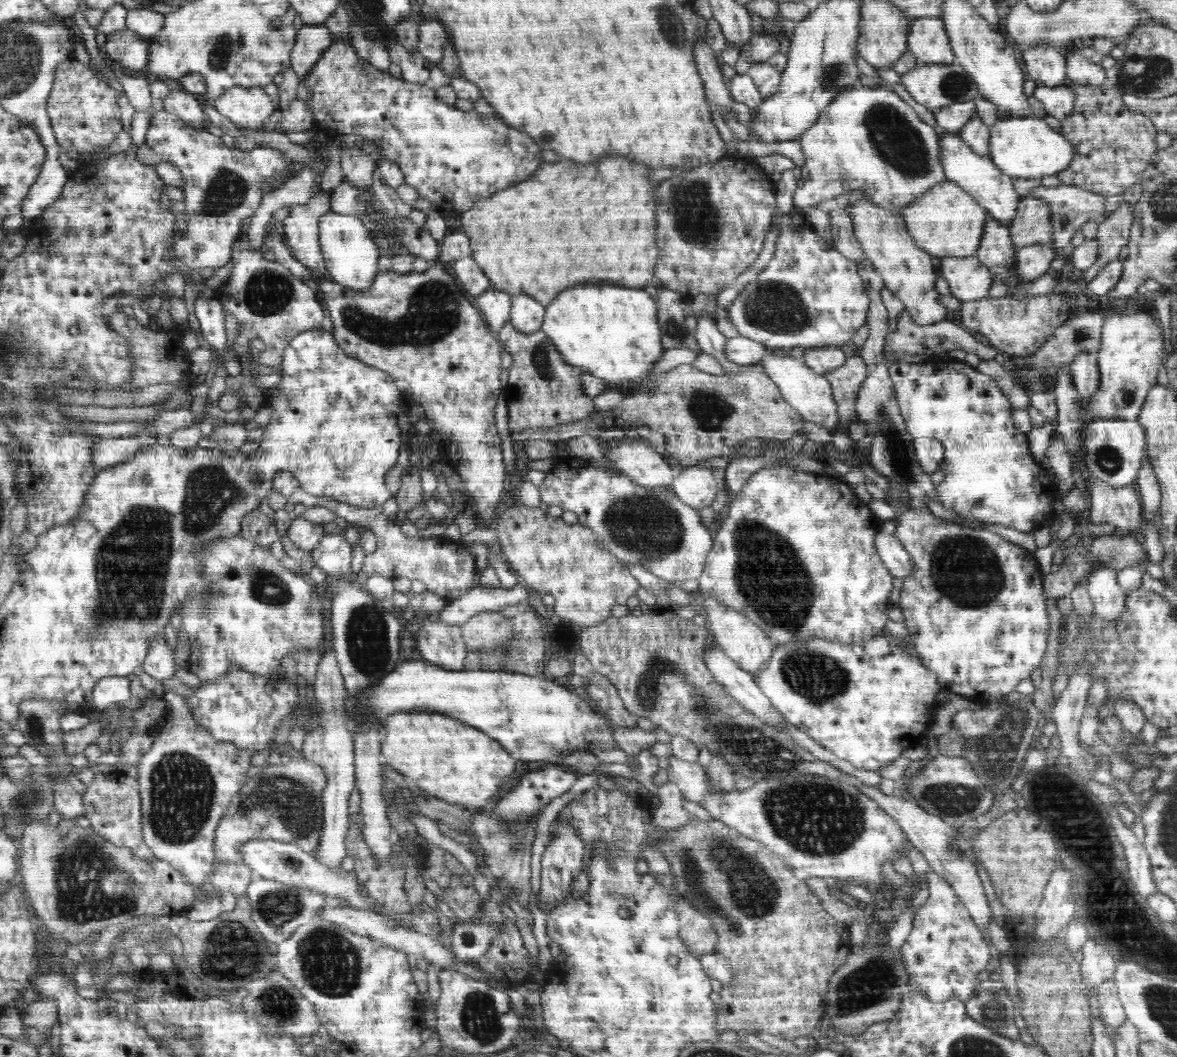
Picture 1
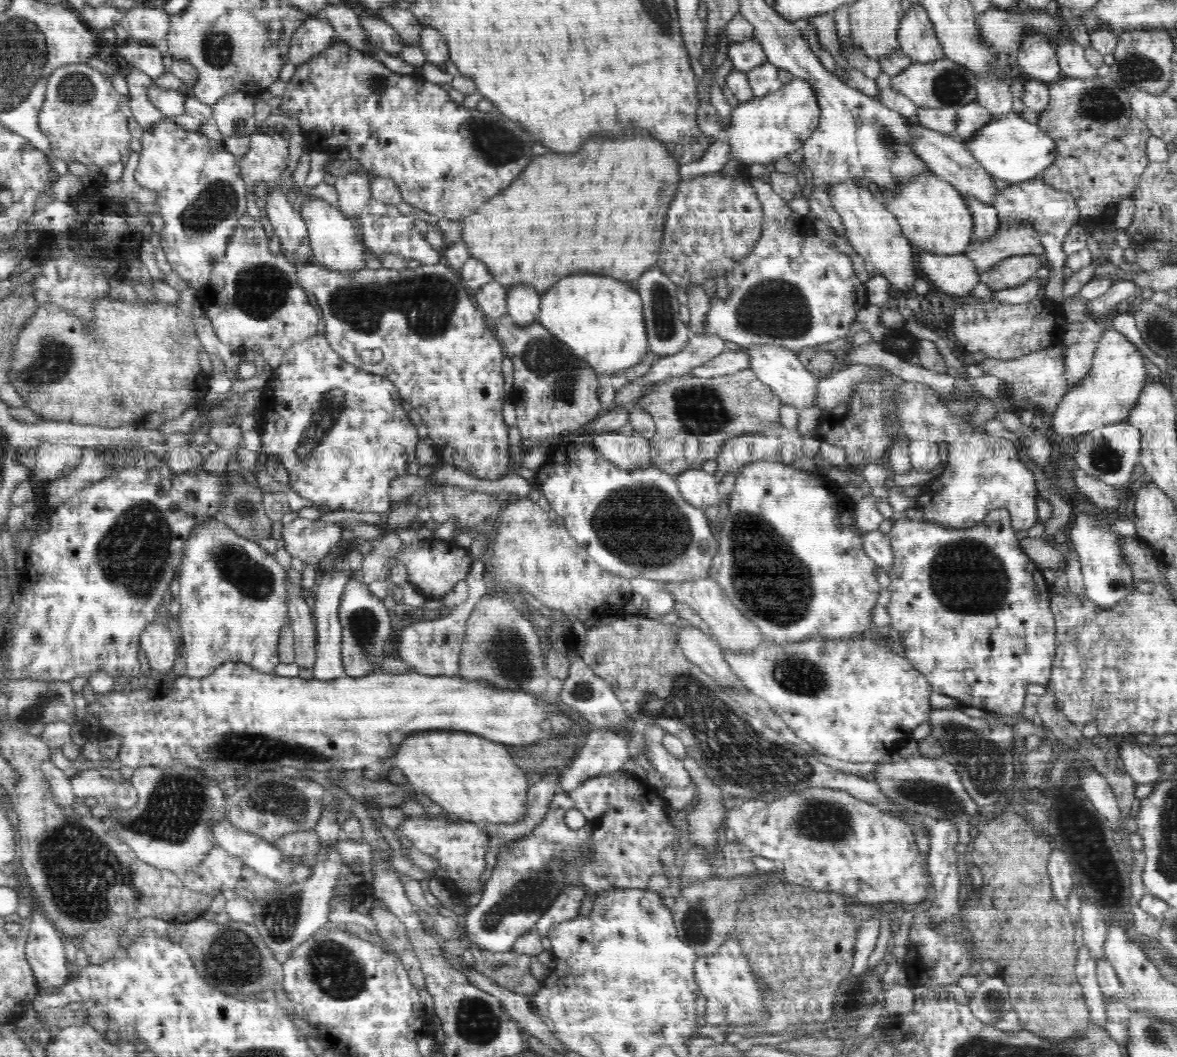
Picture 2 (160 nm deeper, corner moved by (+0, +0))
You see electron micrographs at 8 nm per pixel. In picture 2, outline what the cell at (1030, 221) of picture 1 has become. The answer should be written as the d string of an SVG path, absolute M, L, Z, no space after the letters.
M1010 219L1008 221L1000 221L996 232L985 241L970 241L963 254L972 260L978 273L982 274L1009 256L1022 254L1038 256L1044 255L1045 250L1042 246L1038 231L1028 221L1012 221Z

